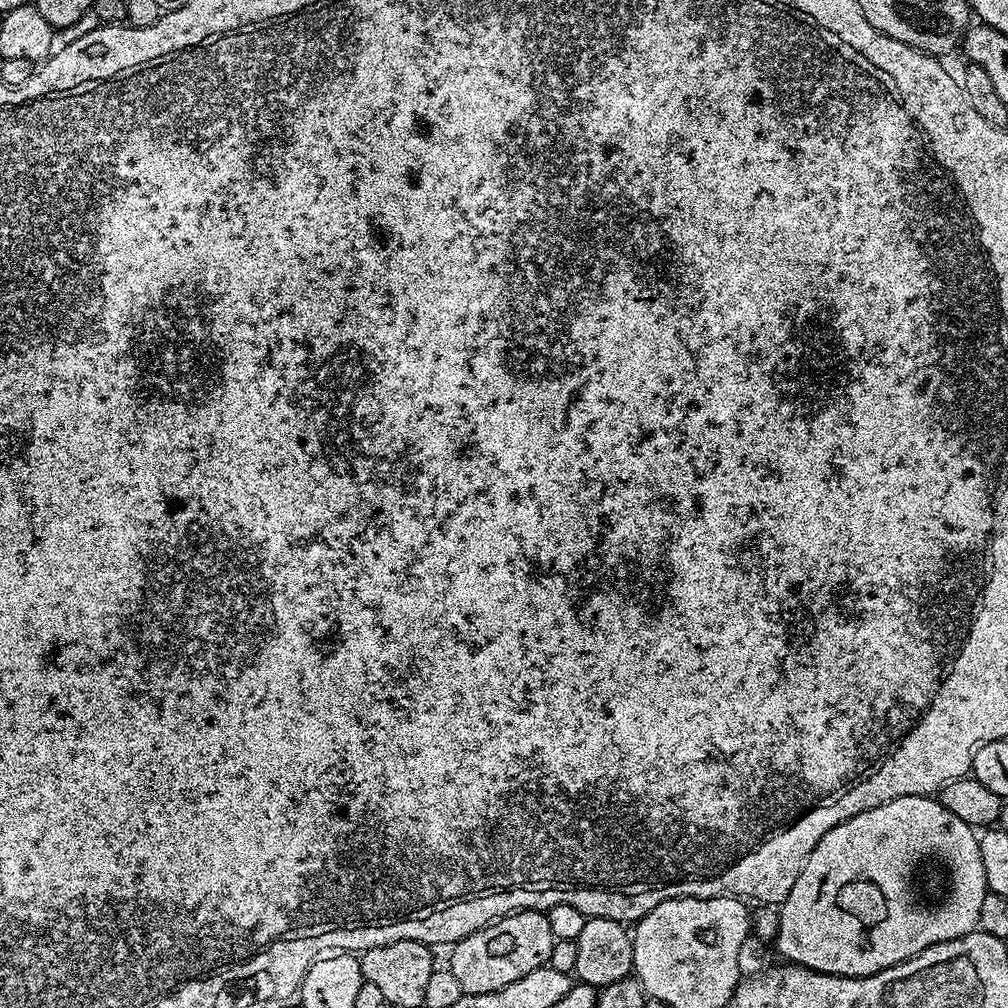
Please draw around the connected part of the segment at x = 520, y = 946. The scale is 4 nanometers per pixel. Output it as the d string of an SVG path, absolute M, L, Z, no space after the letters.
M517 910L451 945L450 970L454 978L458 978L458 986L462 986L464 995L490 994L518 982L531 971L545 967L553 943L550 922L543 911Z

